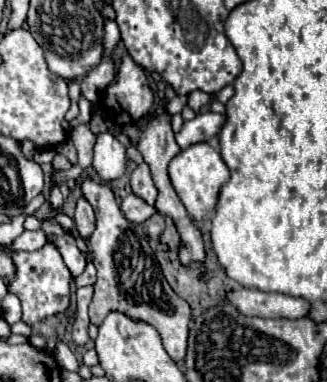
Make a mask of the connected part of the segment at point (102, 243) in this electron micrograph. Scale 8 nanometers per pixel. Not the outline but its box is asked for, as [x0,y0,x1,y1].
[82,180,190,362]

